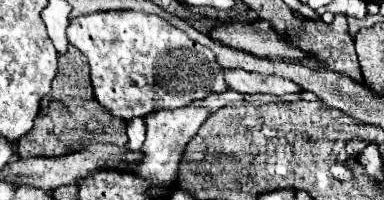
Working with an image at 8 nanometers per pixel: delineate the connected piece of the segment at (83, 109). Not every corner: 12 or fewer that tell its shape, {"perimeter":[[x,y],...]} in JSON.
{"perimeter":[[70,45],[20,159],[128,143],[126,121],[94,99],[88,61]]}

